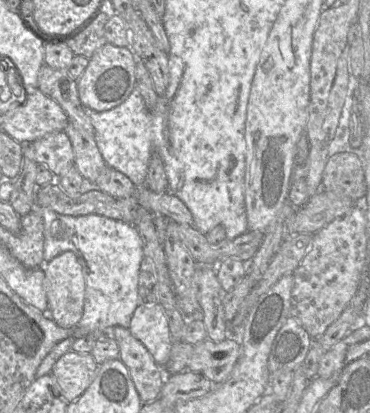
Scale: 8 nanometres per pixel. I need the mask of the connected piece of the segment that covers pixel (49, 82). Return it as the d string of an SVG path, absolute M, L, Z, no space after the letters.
M43 64L38 74L37 89L60 105L75 128L94 134L78 96L77 80L72 79L67 70L53 69Z

